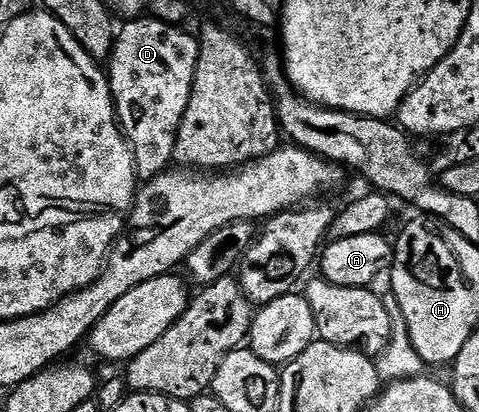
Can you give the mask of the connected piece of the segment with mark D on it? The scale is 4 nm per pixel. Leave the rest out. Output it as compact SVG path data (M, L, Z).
M136 17L124 28L119 28L114 39L110 56L112 71L112 99L116 103L116 117L124 138L132 144L132 156L136 162L137 180L147 181L155 175L163 175L173 162L172 154L176 148L176 130L180 127L182 117L186 113L186 105L190 101L190 93L194 85L194 69L198 61L200 48L195 34L187 35L179 26L163 23L158 18Z

